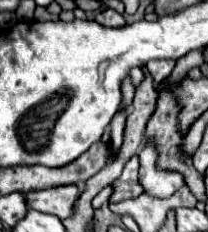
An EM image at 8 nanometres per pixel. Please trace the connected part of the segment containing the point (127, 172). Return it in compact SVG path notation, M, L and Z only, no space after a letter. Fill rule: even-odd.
M134 157L130 163L126 163L122 177L114 183L114 195L112 195L110 203L122 201L122 199L134 199L142 193L144 193L144 189L138 183L138 157Z

